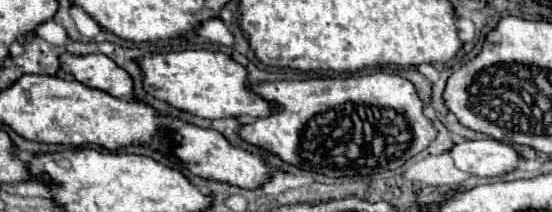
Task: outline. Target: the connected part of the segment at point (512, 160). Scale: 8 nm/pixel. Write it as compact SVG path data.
M463 139L455 143L447 153L453 157L457 169L479 177L497 177L509 173L521 161L521 157L509 145L495 139Z

